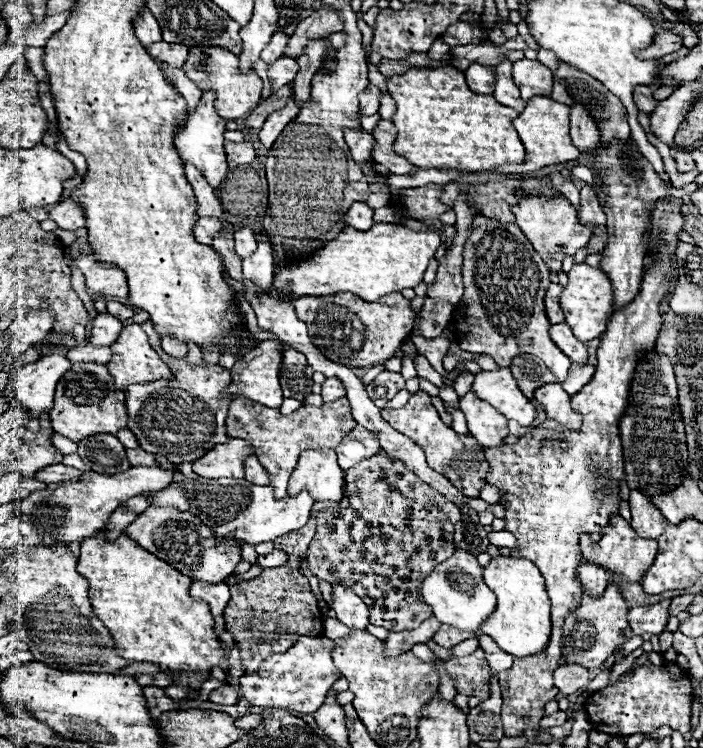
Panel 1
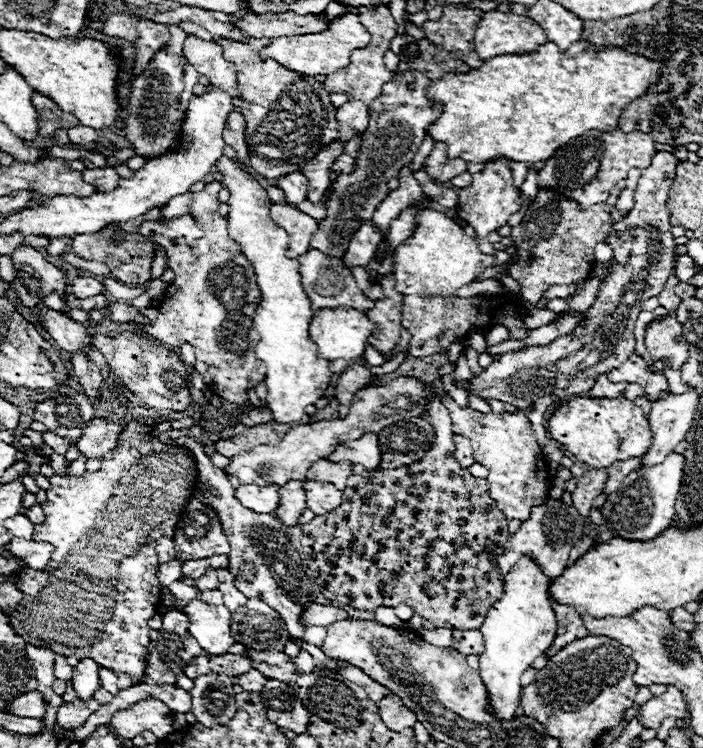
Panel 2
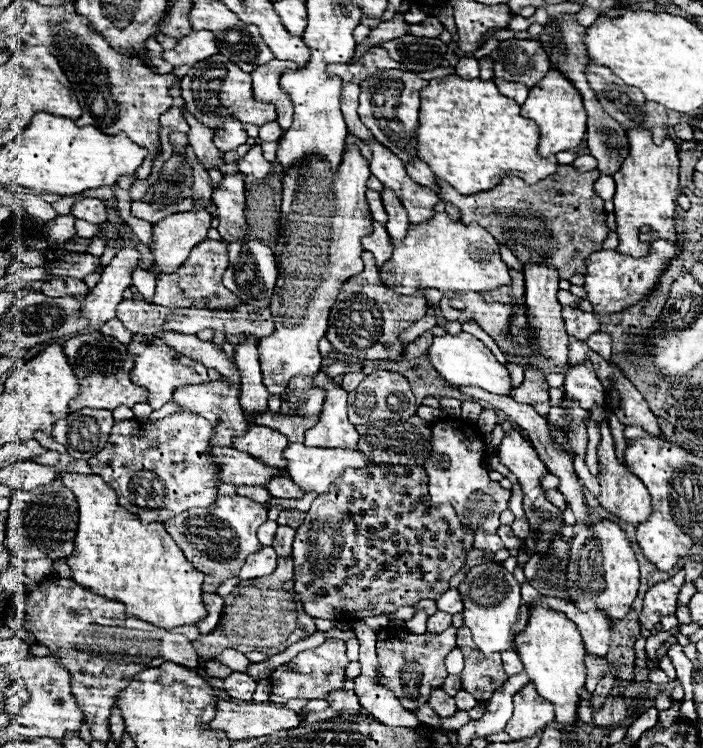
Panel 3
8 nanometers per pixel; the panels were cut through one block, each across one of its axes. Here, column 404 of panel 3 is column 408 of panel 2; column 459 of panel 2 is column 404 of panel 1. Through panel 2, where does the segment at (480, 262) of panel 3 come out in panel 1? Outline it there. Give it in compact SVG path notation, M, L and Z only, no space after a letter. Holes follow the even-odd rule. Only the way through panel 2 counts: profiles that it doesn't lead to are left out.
M380 222L364 232L346 228L336 240L324 244L316 256L302 258L276 270L270 294L274 290L278 298L300 298L352 292L366 302L378 302L386 294L418 286L440 246L442 240L438 232L414 232L404 224Z

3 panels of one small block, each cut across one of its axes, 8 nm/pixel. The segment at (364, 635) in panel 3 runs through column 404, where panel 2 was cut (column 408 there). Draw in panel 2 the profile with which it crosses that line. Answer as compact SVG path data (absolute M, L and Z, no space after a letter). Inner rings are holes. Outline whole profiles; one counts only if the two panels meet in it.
M394 694L386 696L382 702L378 702L380 708L380 716L384 720L384 724L392 730L402 732L404 728L412 728L416 724L416 716L414 712L410 712L408 708L404 708L402 700Z

